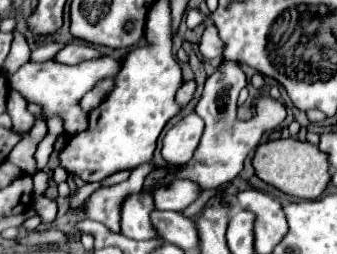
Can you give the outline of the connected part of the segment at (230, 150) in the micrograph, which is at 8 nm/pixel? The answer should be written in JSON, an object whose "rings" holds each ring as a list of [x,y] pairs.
{"rings":[[[222,59],[220,67],[206,79],[206,87],[202,93],[202,99],[196,105],[196,113],[204,119],[206,129],[202,135],[202,141],[192,157],[192,161],[178,171],[178,175],[164,177],[160,185],[168,185],[168,181],[174,179],[190,179],[196,181],[200,187],[222,187],[230,179],[234,179],[242,171],[242,163],[248,157],[250,151],[254,151],[260,145],[260,139],[266,129],[276,129],[286,119],[286,107],[269,95],[258,99],[255,106],[255,116],[248,121],[240,121],[236,117],[236,99],[238,93],[248,85],[248,79],[240,67],[240,63]]]}

